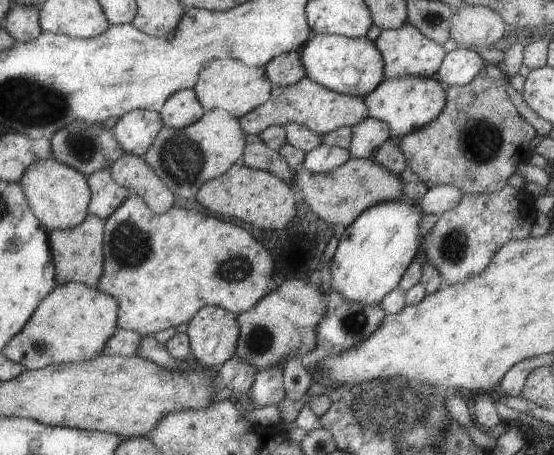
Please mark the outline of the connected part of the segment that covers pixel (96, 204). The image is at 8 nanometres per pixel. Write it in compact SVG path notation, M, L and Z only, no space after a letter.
M108 169L93 172L87 176L86 182L90 189L87 211L102 220L111 215L123 200L131 195L131 191L126 187L113 181Z

